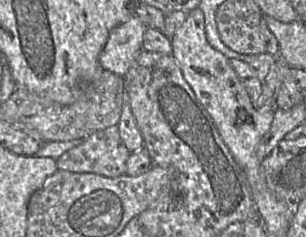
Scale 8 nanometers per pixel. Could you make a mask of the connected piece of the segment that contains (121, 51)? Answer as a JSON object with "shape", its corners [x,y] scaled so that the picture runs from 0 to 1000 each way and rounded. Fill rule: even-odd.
{"shape":[[[444,68],[376,114],[324,232],[330,283],[382,321],[405,321],[464,211],[477,105]]]}

